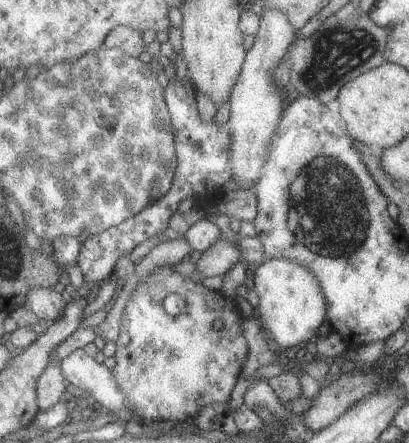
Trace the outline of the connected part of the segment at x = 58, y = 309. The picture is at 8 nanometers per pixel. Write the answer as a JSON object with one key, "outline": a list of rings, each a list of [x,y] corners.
{"outline":[[[53,287],[34,288],[34,292],[28,294],[26,305],[40,319],[54,322],[64,317],[68,306],[66,298],[60,292],[56,292]]]}

